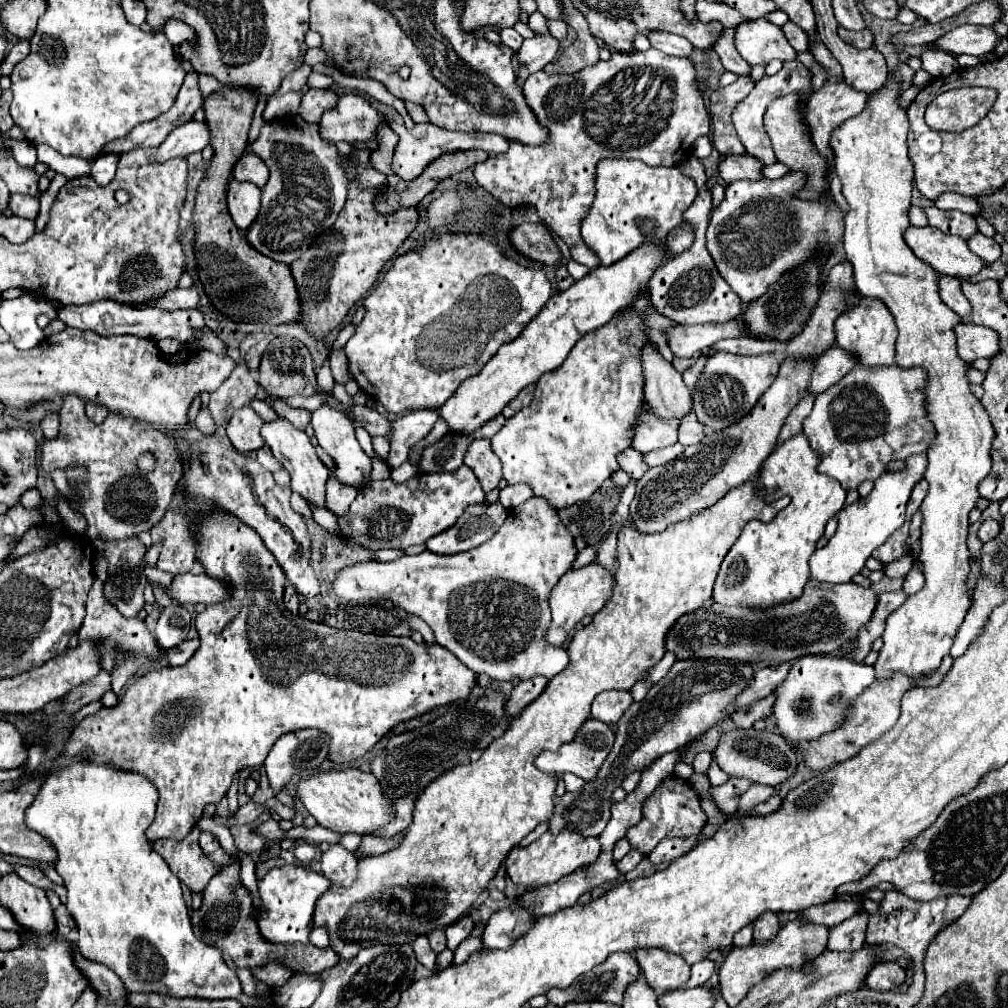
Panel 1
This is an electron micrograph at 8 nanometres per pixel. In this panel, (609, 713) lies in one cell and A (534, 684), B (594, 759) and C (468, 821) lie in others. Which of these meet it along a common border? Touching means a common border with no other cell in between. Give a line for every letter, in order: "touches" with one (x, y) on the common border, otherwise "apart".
A: apart
B: touches (599, 720)
C: touches (601, 692)

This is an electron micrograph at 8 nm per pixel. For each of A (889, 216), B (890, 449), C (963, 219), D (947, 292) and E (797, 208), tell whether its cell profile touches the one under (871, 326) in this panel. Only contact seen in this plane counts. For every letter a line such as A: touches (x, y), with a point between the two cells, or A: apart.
A: touches (892, 318)
B: touches (877, 364)
C: apart
D: apart
E: apart

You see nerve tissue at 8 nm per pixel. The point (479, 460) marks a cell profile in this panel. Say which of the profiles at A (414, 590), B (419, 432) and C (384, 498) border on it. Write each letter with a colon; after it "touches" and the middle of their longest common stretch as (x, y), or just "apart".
A: apart
B: apart
C: touches (476, 477)

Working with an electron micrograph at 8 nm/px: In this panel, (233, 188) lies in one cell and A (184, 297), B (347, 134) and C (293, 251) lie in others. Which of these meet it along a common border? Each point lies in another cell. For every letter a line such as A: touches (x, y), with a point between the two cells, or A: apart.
A: apart
B: apart
C: touches (258, 211)

